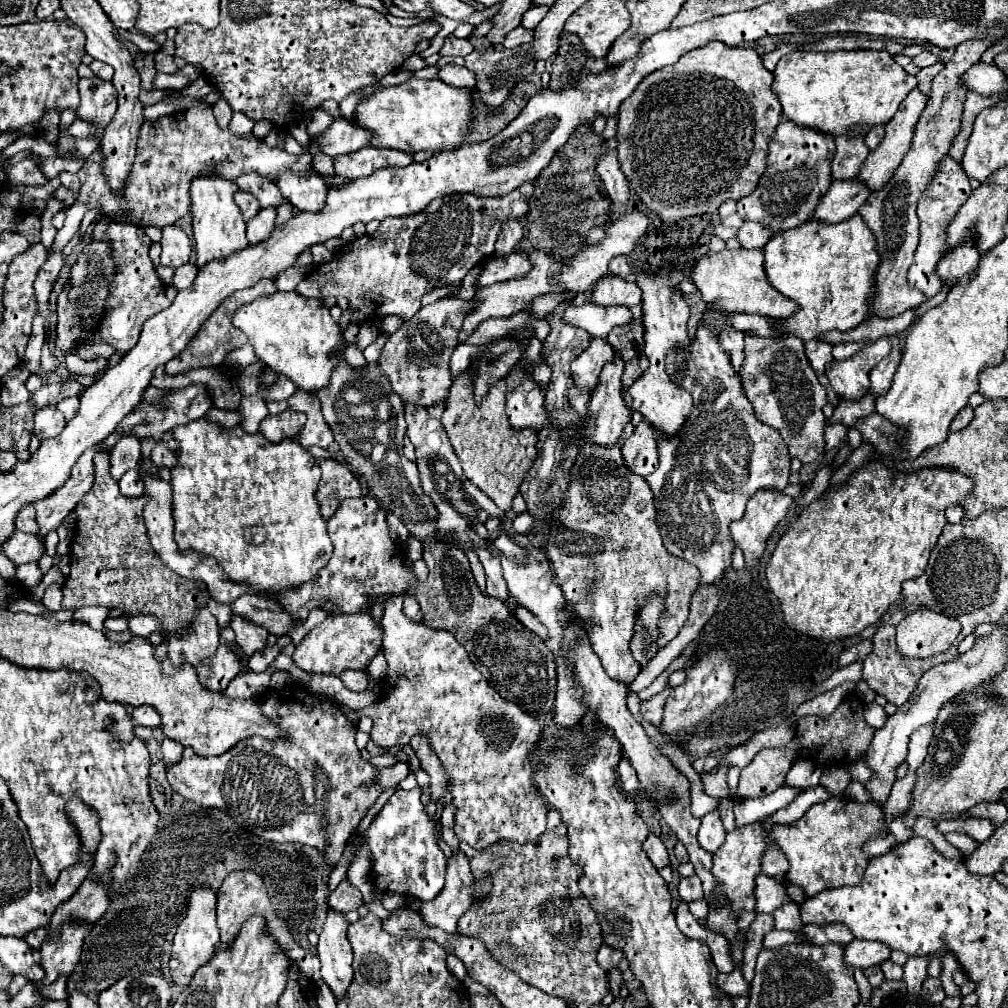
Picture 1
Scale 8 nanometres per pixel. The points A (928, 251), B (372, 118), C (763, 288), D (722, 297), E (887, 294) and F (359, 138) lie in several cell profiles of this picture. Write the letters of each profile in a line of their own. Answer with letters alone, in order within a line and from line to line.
A
B
C D
E
F

